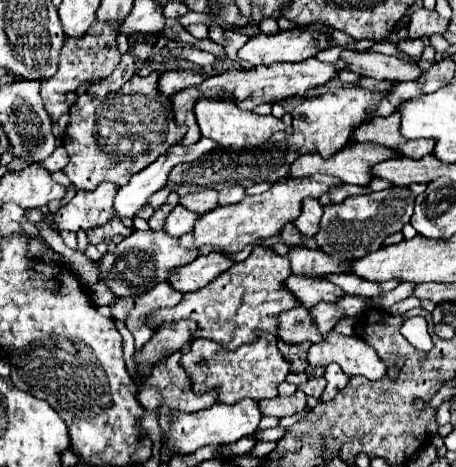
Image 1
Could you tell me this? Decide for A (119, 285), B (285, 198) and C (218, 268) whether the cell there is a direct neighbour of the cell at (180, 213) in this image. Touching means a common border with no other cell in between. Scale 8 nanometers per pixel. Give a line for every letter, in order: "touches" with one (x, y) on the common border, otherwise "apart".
A: touches (170, 234)
B: touches (195, 222)
C: apart

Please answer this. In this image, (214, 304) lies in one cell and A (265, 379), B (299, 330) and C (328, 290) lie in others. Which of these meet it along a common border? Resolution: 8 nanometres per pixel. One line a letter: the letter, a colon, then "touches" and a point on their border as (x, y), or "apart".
A: touches (238, 346)
B: touches (279, 315)
C: touches (289, 291)

